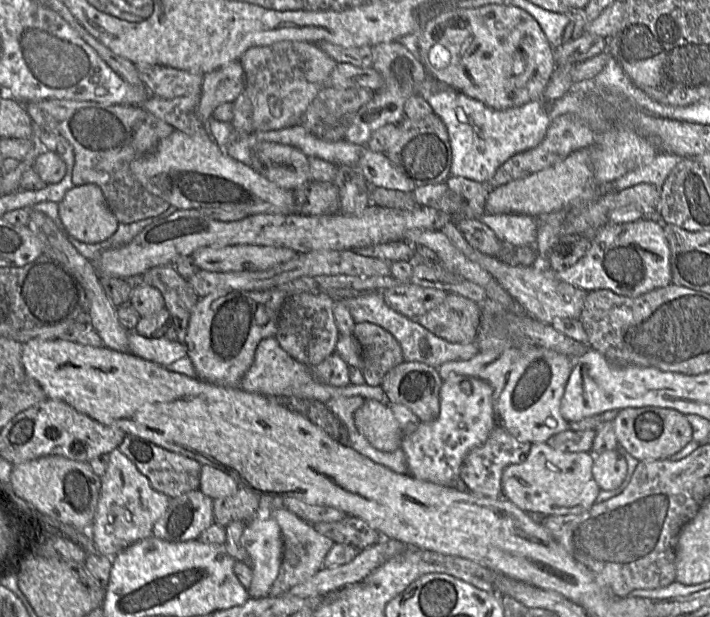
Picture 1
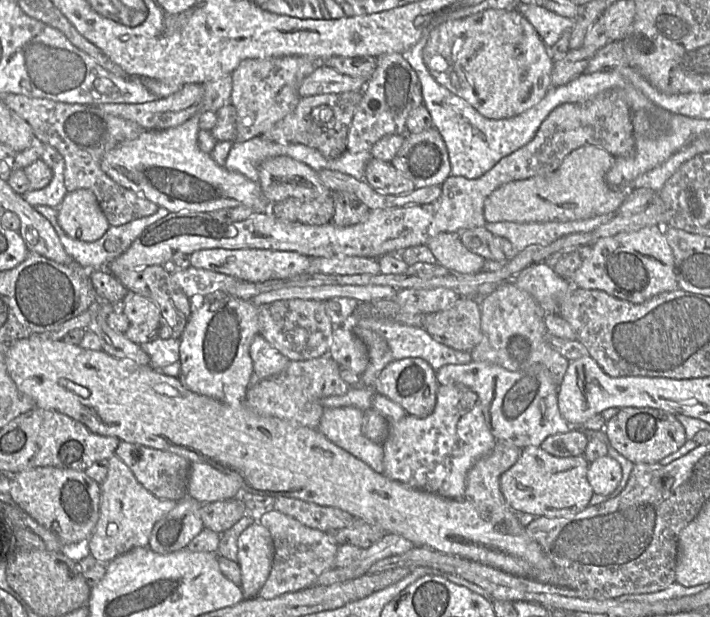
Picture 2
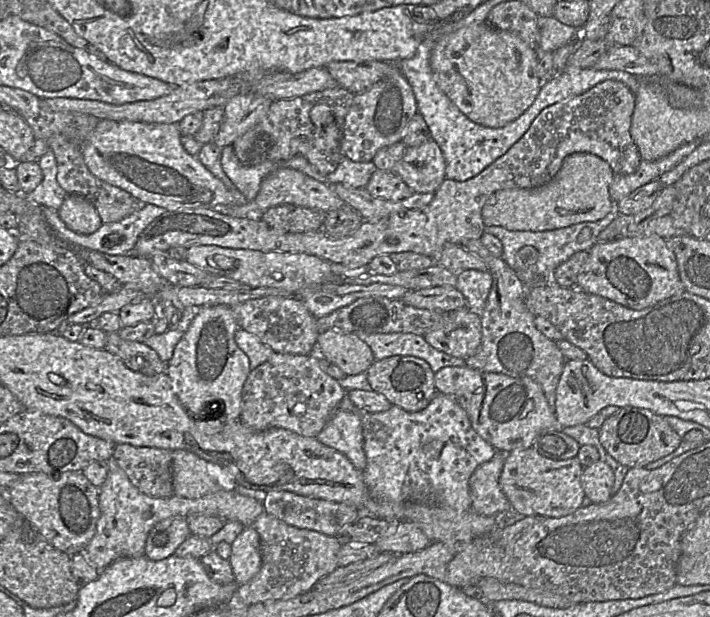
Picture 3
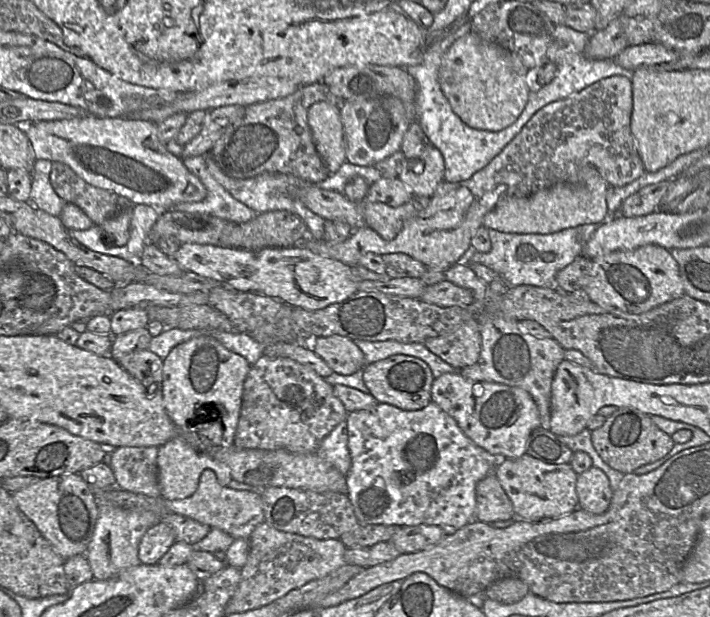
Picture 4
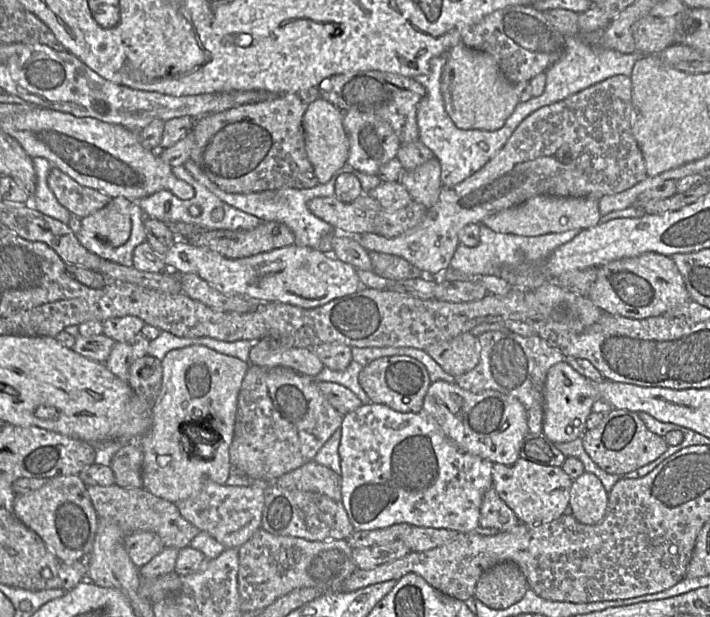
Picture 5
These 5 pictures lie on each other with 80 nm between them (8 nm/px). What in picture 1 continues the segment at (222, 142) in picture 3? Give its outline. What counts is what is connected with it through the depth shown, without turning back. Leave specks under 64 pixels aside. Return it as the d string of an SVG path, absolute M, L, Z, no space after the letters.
M280 41L269 46L251 47L240 57L244 70L244 93L253 109L256 132L279 130L296 125L315 97L326 87L337 64L318 44Z

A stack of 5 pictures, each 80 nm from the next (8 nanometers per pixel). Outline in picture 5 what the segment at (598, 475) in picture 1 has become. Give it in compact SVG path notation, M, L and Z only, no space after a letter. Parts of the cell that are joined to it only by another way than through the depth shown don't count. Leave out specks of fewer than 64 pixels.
M584 472L573 480L568 512L577 521L586 525L601 522L607 512L607 505L608 491L596 475Z

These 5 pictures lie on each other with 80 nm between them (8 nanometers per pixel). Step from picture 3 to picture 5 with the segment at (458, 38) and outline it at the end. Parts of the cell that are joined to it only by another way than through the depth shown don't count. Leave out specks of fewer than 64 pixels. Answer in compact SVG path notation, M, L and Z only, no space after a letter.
M458 43L446 55L440 90L447 114L461 129L495 131L514 112L520 100L515 85L509 82L490 54Z

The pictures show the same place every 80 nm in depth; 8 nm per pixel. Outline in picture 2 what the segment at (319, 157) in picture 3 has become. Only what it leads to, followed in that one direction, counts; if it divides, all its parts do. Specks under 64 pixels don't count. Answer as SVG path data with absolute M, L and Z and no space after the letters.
M363 91L325 93L301 97L295 109L265 131L262 137L279 144L303 144L316 149L327 159L336 159L347 151L349 127L362 97Z

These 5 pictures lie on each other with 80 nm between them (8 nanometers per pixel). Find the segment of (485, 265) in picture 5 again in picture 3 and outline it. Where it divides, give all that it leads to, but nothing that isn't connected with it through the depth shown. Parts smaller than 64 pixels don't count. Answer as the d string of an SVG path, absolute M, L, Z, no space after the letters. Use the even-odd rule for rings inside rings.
M613 206L610 213L604 218L594 222L581 222L568 227L548 231L511 231L501 226L484 226L484 232L497 237L503 247L500 256L506 264L516 273L518 278L527 287L532 285L546 285L552 283L552 273L563 262L567 261L576 252L589 250L598 242L599 233L605 229L618 215L617 206ZM523 246L533 246L538 251L538 260L535 264L523 270L515 268L516 253Z

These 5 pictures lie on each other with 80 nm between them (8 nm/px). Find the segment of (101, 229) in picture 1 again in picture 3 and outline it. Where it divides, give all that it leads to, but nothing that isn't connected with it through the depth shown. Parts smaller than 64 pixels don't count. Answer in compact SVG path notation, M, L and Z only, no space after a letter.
M76 194L66 196L58 215L69 229L84 235L94 233L103 224L95 206Z

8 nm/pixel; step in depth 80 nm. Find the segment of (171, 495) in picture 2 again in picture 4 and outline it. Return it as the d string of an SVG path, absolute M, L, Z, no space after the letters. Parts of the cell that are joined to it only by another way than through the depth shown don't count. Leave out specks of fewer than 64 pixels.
M124 446L113 449L108 464L115 476L116 486L132 493L159 498L158 448Z

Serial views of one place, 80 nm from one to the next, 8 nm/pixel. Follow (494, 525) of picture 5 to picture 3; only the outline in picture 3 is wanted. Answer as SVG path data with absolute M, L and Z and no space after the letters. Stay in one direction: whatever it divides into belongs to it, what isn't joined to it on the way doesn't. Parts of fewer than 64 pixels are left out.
M497 451L495 456L476 468L469 480L471 509L482 516L499 516L511 510L499 478L507 453Z

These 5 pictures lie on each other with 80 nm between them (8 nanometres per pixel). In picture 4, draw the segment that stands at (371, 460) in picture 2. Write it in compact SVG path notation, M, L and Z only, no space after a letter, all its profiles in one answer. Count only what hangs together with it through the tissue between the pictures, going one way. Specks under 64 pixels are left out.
M346 420L340 422L319 444L317 455L331 463L343 475L351 468L348 449L348 432Z

